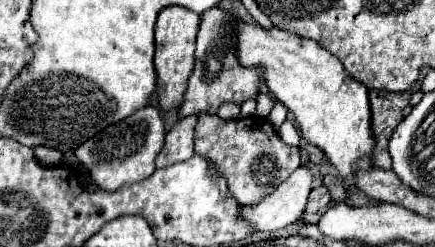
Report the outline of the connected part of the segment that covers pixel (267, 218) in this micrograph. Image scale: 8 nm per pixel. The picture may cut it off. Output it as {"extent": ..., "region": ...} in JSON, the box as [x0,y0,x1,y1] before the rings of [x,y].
{"extent":[238,167,312,231],"region":[[[298,167],[274,193],[252,207],[240,207],[238,217],[254,231],[278,231],[300,219],[308,193],[312,191],[312,171]]]}

